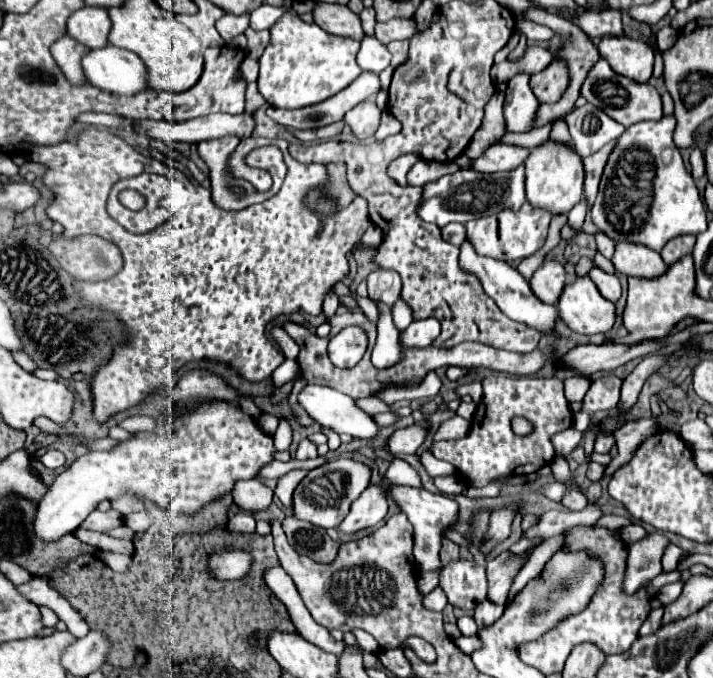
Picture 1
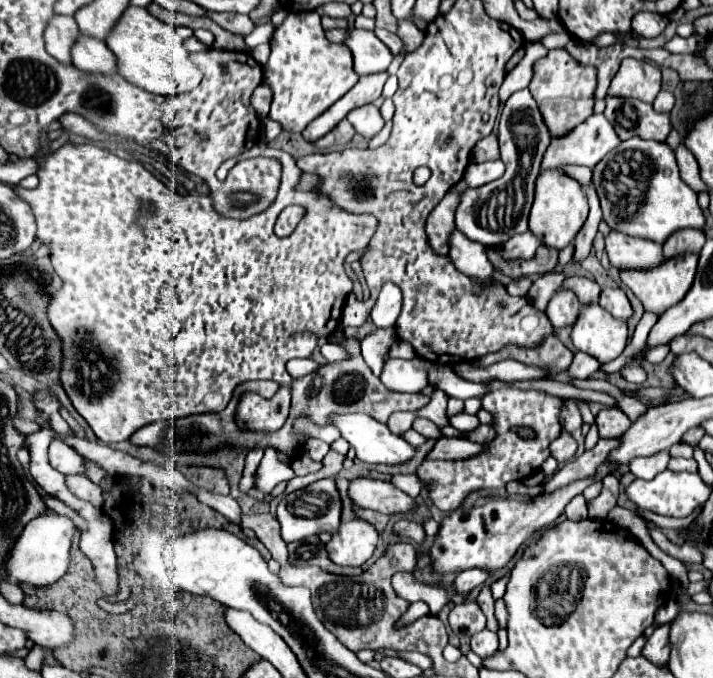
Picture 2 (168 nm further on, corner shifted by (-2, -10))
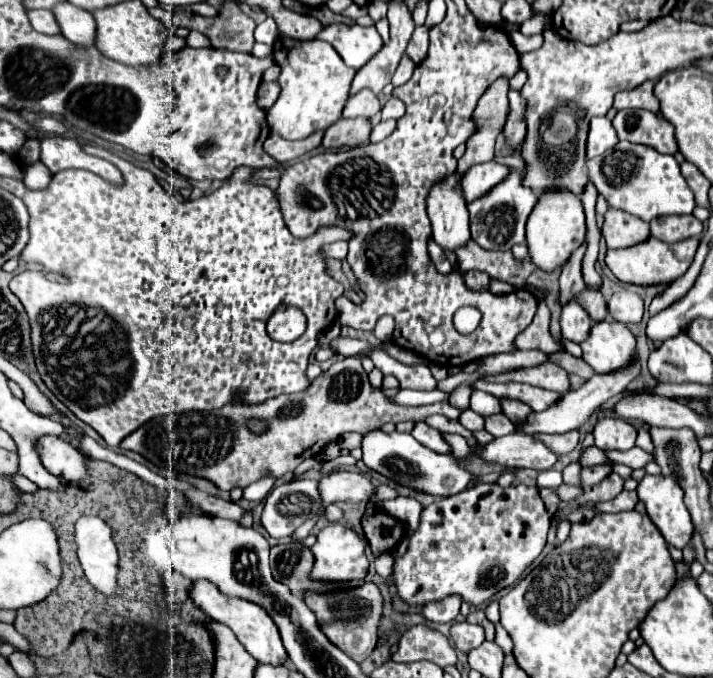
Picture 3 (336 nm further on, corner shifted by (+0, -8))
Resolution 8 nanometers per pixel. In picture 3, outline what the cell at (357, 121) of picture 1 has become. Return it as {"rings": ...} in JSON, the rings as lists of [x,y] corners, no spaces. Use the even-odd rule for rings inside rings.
{"rings":[[[361,90],[355,96],[351,96],[343,108],[343,118],[357,118],[365,116],[371,118],[381,110],[381,104],[377,96],[371,90]]]}

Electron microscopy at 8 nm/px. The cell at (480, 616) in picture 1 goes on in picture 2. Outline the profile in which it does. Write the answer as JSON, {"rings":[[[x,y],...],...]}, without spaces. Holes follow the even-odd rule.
{"rings":[[[487,628],[471,636],[471,650],[473,650],[477,656],[481,656],[481,658],[495,654],[497,646],[499,646],[497,634],[491,632],[491,630],[487,630]]]}

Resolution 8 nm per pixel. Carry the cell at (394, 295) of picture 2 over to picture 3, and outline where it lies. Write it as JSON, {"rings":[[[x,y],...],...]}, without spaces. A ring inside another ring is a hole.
{"rings":[[[383,316],[383,318],[379,318],[373,334],[375,334],[381,342],[389,342],[389,340],[391,340],[391,334],[393,334],[393,328],[395,328],[393,318],[391,318],[391,316]]]}

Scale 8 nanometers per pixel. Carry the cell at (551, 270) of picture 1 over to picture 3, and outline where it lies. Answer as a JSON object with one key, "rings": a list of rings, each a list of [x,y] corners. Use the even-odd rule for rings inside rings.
{"rings":[[[571,300],[561,310],[561,332],[565,340],[571,340],[575,344],[581,344],[587,338],[587,332],[591,330],[593,320],[587,316],[583,306],[579,302]]]}

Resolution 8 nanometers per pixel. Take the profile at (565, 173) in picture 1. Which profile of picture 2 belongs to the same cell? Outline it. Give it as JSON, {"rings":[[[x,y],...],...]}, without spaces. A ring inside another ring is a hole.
{"rings":[[[561,170],[541,172],[535,182],[535,200],[529,216],[529,230],[533,230],[533,234],[543,234],[543,242],[547,246],[561,250],[569,242],[573,242],[585,218],[587,218],[587,198],[581,190],[581,184]]]}

